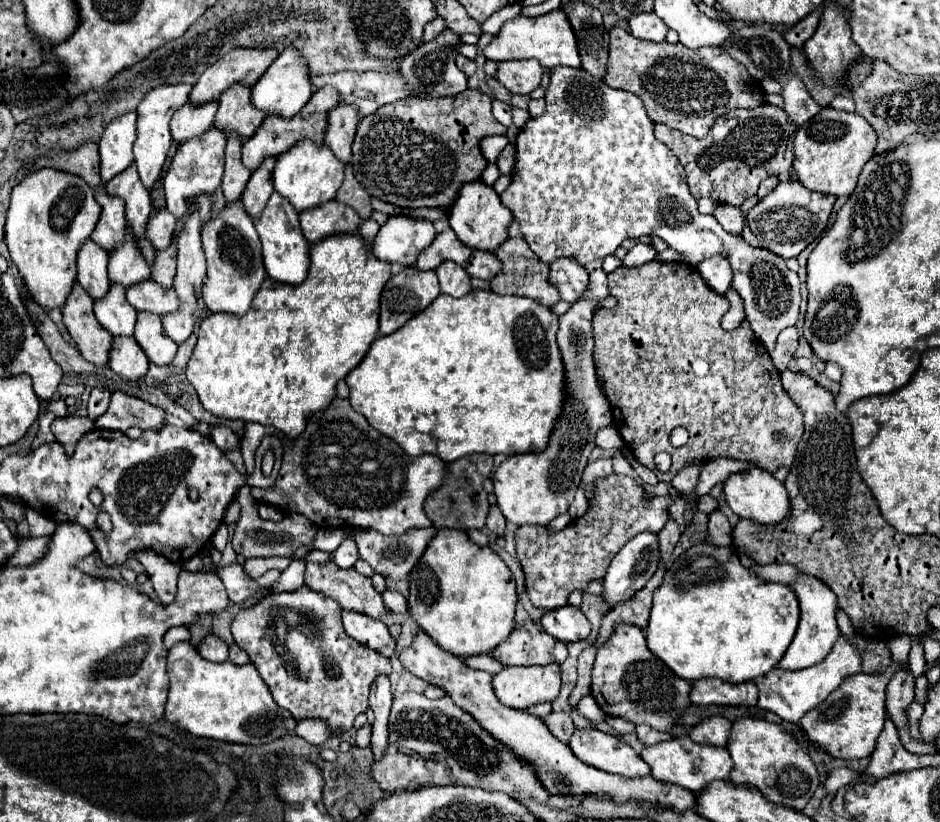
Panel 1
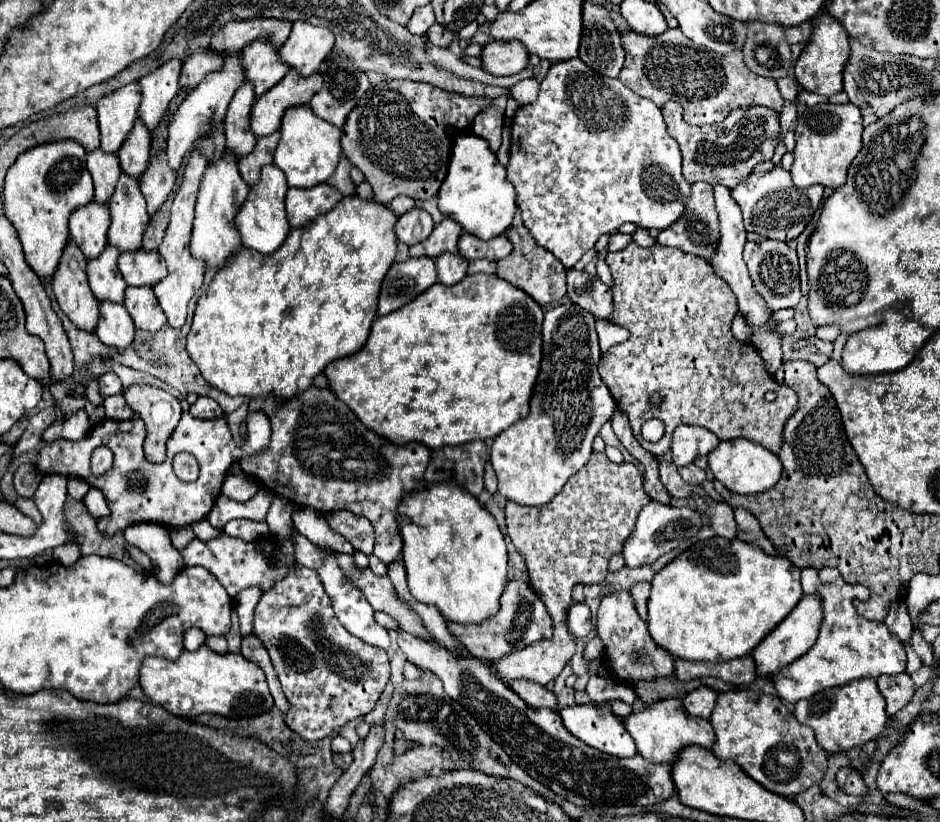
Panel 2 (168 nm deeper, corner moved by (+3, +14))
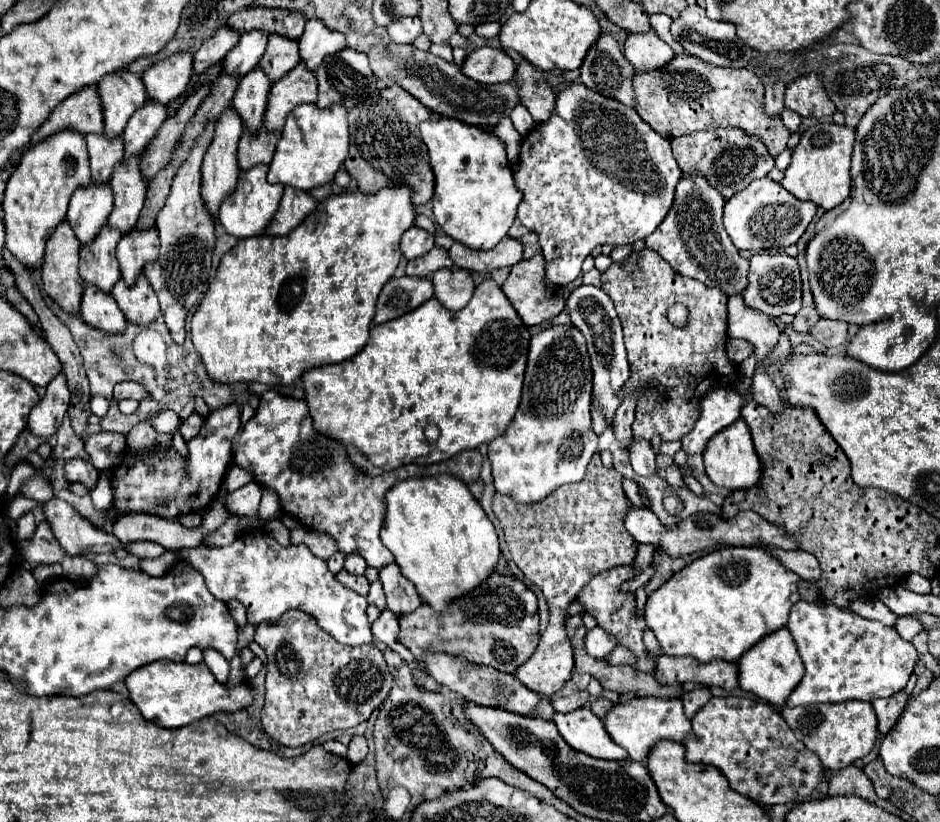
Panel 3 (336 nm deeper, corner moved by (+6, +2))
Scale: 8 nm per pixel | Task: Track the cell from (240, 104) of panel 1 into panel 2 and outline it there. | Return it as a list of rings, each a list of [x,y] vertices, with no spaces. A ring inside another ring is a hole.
[[[266,38],[252,42],[250,46],[246,46],[246,50],[242,50],[242,54],[244,54],[242,58],[244,74],[246,80],[254,84],[256,98],[268,92],[274,84],[278,84],[280,78],[288,72],[288,66],[280,58],[278,48],[272,46],[270,40]]]

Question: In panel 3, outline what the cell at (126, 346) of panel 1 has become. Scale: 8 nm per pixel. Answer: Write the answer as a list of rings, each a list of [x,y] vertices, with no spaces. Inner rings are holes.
[[[87,286],[83,292],[81,318],[105,334],[121,334],[127,328],[127,320],[113,296],[103,294],[95,286]]]

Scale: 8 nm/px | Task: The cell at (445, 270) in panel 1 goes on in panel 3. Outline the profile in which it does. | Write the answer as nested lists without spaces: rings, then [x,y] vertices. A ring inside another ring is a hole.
[[[441,268],[431,276],[435,286],[435,298],[449,310],[461,310],[473,296],[475,282],[467,270]]]

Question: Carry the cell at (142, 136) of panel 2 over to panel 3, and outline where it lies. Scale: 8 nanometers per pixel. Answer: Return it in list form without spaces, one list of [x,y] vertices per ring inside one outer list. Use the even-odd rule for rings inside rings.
[[[149,100],[141,110],[137,110],[131,116],[131,122],[127,122],[127,130],[123,132],[123,144],[125,144],[123,162],[143,156],[143,150],[149,146],[151,138],[165,122],[165,118],[167,118],[167,108]]]

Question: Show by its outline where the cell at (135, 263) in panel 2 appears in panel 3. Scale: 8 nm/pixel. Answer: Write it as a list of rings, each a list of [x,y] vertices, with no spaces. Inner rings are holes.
[[[133,228],[127,236],[123,236],[117,244],[117,262],[121,268],[121,278],[127,286],[133,286],[143,274],[147,262],[155,262],[159,256],[159,238],[157,230],[151,228],[147,232],[139,232]]]

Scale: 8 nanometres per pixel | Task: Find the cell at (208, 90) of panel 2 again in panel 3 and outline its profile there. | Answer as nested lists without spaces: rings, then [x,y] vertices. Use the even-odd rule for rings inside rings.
[[[259,30],[243,34],[239,38],[239,44],[223,60],[223,70],[221,72],[231,74],[237,80],[241,80],[243,74],[251,72],[253,66],[259,64],[261,56],[265,54],[265,48],[267,48],[267,34],[263,34]]]

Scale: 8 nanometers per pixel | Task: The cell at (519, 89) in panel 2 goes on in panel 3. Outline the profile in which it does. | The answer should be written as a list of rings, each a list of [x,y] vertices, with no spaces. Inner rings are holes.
[[[519,102],[515,108],[513,108],[513,112],[511,112],[511,120],[513,120],[513,124],[515,124],[515,128],[517,128],[517,132],[519,134],[527,134],[527,130],[531,130],[533,126],[535,126],[535,120],[531,118],[531,114],[529,114],[529,110],[525,110],[525,106]]]

